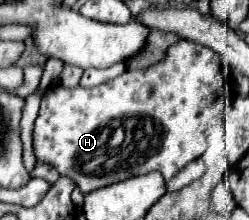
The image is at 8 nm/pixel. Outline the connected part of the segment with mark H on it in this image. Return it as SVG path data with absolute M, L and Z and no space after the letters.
M180 39L166 49L162 61L148 69L126 71L108 83L88 89L80 85L68 89L52 83L42 95L40 113L34 123L34 155L38 161L58 169L60 175L70 177L84 195L150 171L160 171L168 181L206 151L208 125L223 123L224 107L226 79L220 55L210 47L200 47L200 43Z

